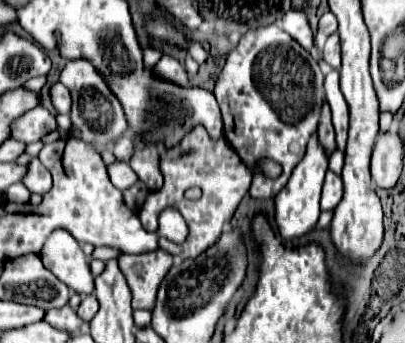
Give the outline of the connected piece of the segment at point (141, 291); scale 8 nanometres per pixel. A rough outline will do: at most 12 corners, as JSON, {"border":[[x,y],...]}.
{"border":[[167,251],[121,255],[133,309],[153,309],[173,265]]}

